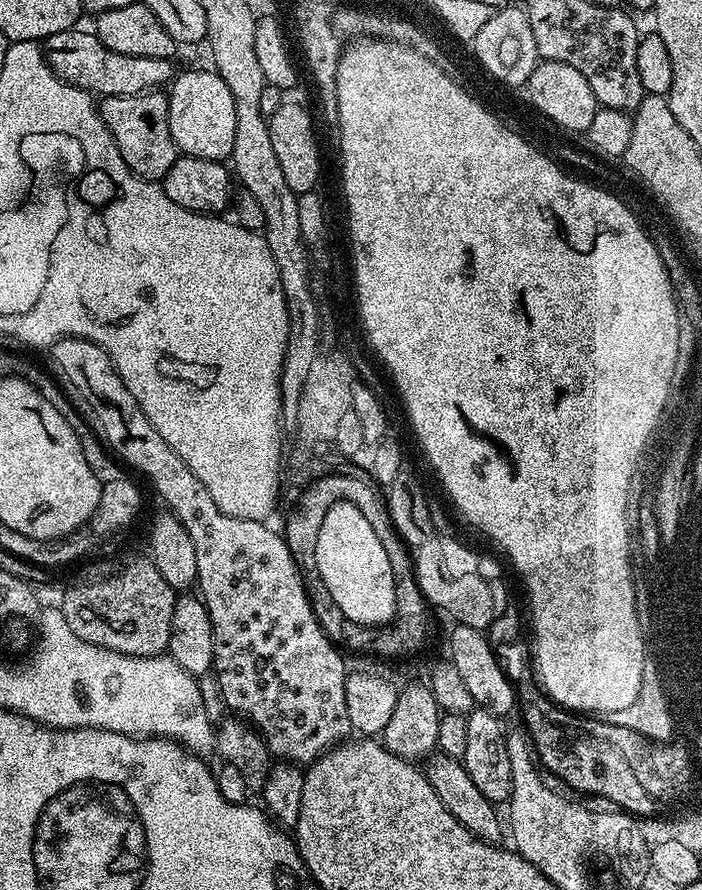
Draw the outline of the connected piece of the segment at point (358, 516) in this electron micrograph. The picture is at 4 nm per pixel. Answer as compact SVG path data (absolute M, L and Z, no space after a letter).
M340 500L322 518L322 530L318 530L316 565L330 598L349 624L386 626L396 615L396 583L390 558L386 558L386 546L374 534L374 526L358 506Z

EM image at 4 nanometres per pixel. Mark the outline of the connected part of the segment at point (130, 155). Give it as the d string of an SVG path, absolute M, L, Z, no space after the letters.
M149 90L141 96L106 96L99 101L100 117L106 122L106 126L112 135L112 141L118 146L126 166L135 176L141 180L150 180L153 182L163 181L164 176L174 166L178 155L178 149L174 138L170 134L170 118L168 117L168 97L163 91Z

